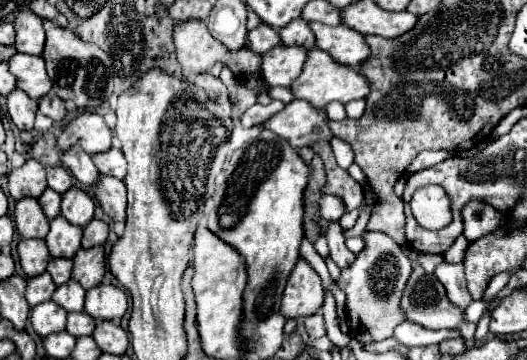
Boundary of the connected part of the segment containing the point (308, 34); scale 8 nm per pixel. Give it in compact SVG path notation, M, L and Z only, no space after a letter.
M294 19L290 25L280 29L280 37L282 37L284 45L304 45L308 49L312 49L316 45L314 33L306 19Z

